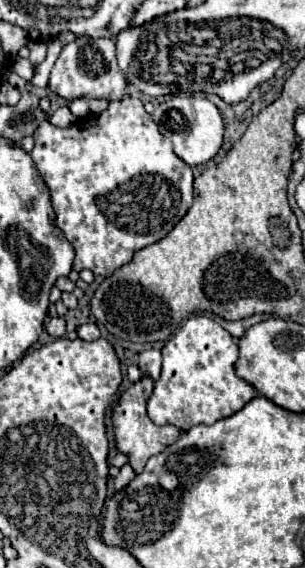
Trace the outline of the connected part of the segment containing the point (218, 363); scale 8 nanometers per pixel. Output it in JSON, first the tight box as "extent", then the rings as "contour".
{"extent":[147,316,257,430],"contour":[[[191,316],[189,320],[185,320],[179,332],[163,346],[161,352],[163,352],[163,370],[147,402],[149,418],[159,426],[175,424],[181,430],[189,430],[197,424],[213,424],[221,418],[227,418],[239,412],[251,398],[257,396],[257,390],[251,384],[235,376],[233,366],[237,362],[237,344],[233,336],[207,316]]]}

